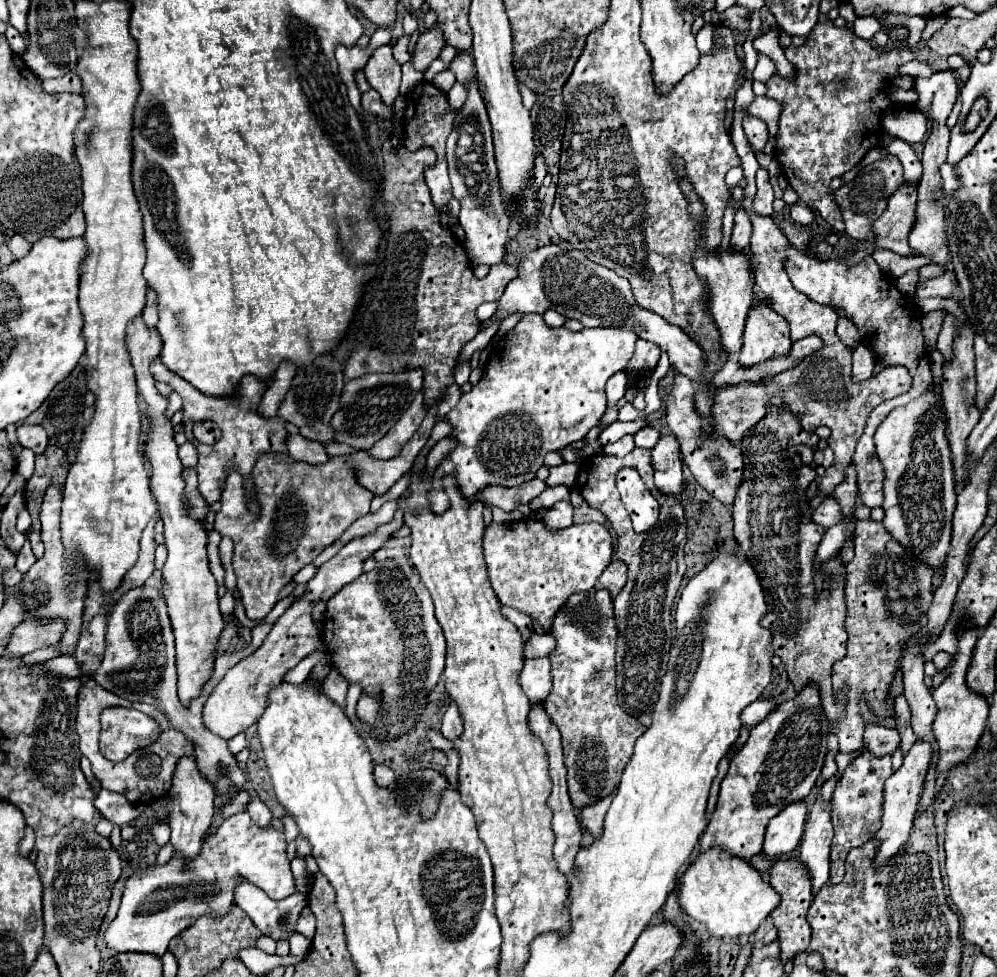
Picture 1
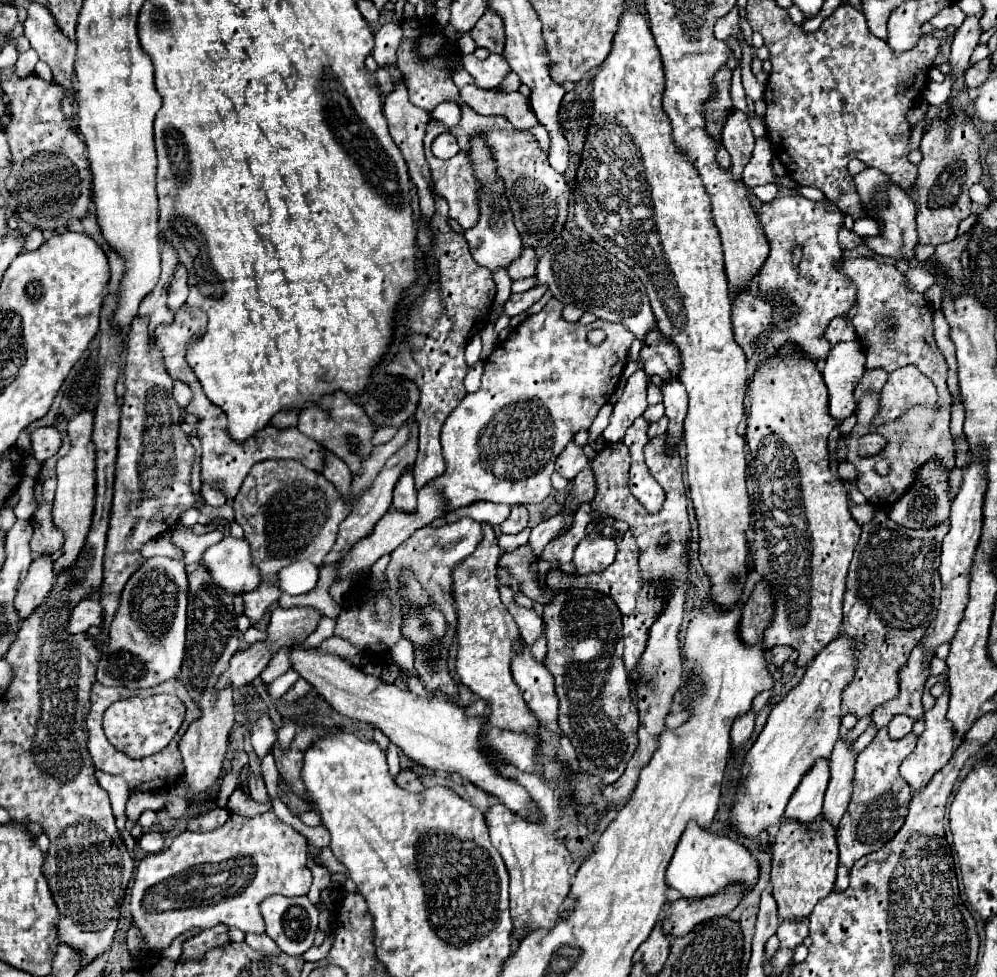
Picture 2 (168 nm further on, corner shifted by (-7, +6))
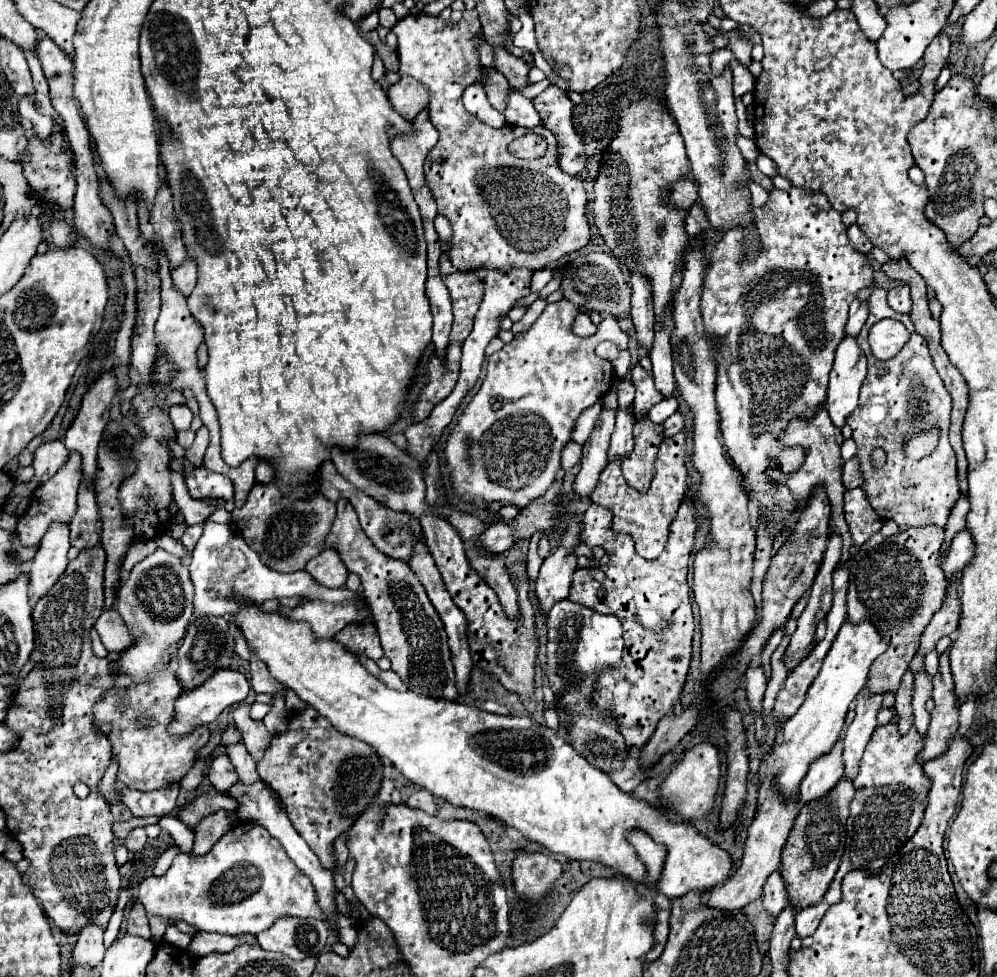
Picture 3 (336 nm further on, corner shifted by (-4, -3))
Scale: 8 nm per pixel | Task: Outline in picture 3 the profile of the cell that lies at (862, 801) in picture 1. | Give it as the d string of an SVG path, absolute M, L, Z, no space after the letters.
M893 723L875 729L859 761L859 773L853 779L857 793L851 803L851 815L847 819L847 847L841 867L835 873L827 895L823 895L823 899L815 903L815 907L805 907L797 913L795 929L801 939L813 935L823 913L833 903L839 903L841 881L849 871L881 871L881 867L887 865L887 859L897 855L899 847L903 847L903 843L907 843L907 839L911 839L911 835L915 835L915 831L919 829L919 823L927 809L927 793L931 789L923 765L917 761L919 751L923 751L923 739L915 727L911 727L907 735L899 735L897 725Z

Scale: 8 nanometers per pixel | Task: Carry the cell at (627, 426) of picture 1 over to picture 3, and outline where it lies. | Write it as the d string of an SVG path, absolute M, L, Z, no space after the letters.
M671 397L671 399L663 399L661 403L657 403L651 411L649 411L649 419L653 423L663 423L667 417L671 417L679 407L679 399Z

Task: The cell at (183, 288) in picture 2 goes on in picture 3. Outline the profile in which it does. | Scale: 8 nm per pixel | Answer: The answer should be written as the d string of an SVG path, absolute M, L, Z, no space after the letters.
M187 257L175 271L171 271L171 277L175 281L175 287L185 297L189 297L189 293L193 291L195 283L197 283L197 263L191 257Z

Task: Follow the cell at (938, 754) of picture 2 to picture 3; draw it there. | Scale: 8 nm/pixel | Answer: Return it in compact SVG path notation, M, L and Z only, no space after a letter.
M949 649L939 657L939 671L933 677L933 701L935 701L935 711L931 713L931 725L925 737L925 749L919 755L921 763L941 755L947 749L951 737L959 729L959 721L957 721L959 705L949 667Z

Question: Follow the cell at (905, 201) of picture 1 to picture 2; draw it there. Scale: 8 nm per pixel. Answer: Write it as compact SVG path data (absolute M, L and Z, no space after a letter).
M952 114L950 118L934 120L924 132L920 152L924 160L918 164L918 178L908 190L910 200L916 204L916 226L918 244L944 244L956 238L958 224L970 216L968 188L980 180L980 132L964 114Z

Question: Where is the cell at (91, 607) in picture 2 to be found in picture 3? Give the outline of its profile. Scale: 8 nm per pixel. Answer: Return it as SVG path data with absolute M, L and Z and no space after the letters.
M105 609L95 621L95 629L109 653L119 653L123 647L131 647L131 631L123 627L123 619L119 619L115 609Z

